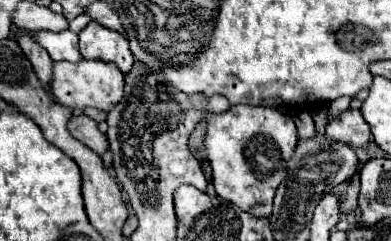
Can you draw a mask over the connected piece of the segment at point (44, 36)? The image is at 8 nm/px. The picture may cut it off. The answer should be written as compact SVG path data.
M39 30L39 32L31 32L31 34L35 36L33 40L39 46L43 46L55 62L59 62L59 60L79 62L83 58L79 54L79 48L77 48L77 34L71 30L65 30L65 32Z

